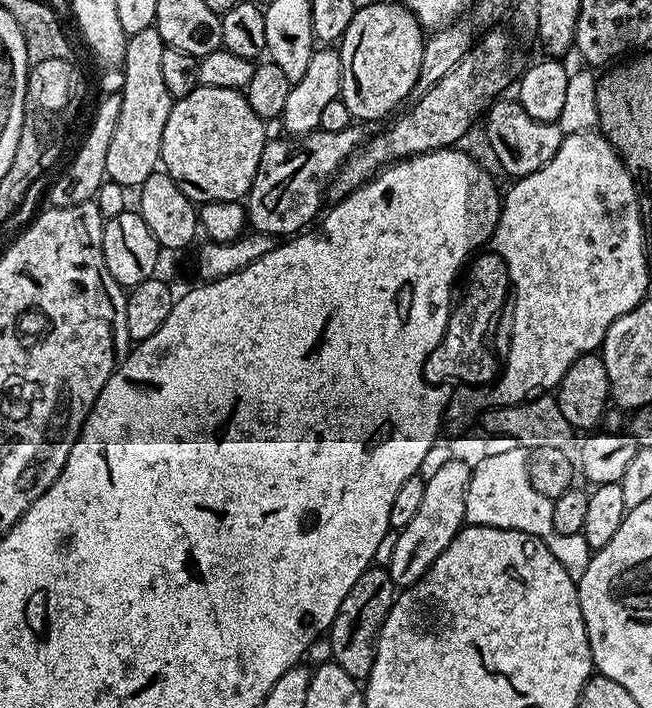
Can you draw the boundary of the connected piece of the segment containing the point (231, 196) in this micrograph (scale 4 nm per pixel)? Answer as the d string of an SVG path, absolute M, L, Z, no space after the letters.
M197 86L190 94L186 94L186 98L175 101L170 110L170 118L166 118L166 130L162 130L162 146L160 147L160 164L163 171L167 172L174 183L182 190L182 194L186 194L194 202L211 202L214 200L234 200L239 201L241 198L247 197L248 191L252 189L254 182L254 174L258 170L258 162L262 158L262 150L266 143L266 135L264 136L265 121L261 120L258 114L254 114L254 110L250 110L250 102L247 95L239 88L206 88Z

